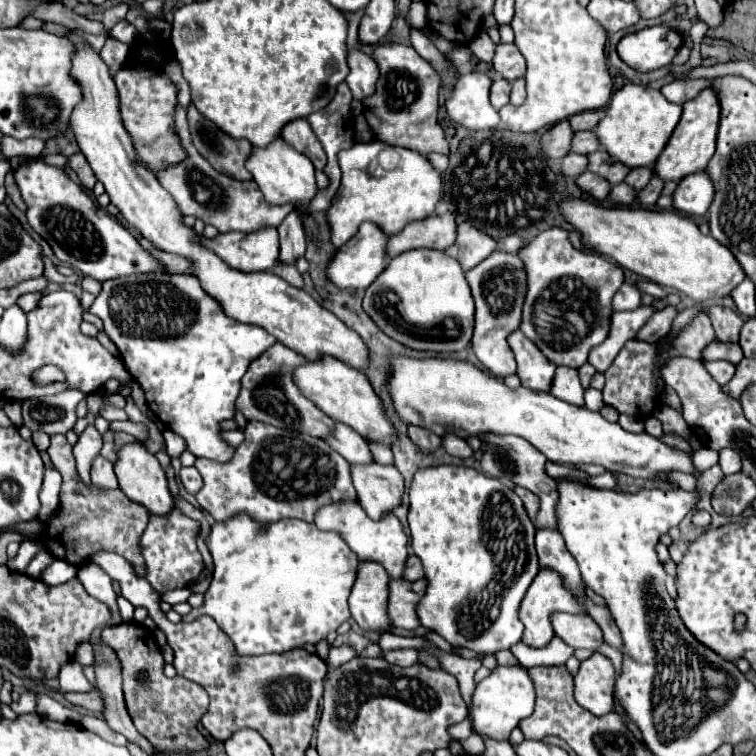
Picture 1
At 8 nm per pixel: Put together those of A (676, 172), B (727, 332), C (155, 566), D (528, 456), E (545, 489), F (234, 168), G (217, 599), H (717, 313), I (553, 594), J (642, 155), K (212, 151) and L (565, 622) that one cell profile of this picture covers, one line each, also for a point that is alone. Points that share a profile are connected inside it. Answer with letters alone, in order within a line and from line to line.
A
B H
C
D E
F K
G
I
J
L

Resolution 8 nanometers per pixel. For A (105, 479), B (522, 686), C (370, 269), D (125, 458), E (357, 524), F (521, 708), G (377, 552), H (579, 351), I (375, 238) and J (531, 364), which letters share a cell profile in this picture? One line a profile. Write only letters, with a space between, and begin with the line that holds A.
A
B F
C I
D
E G
H
J

